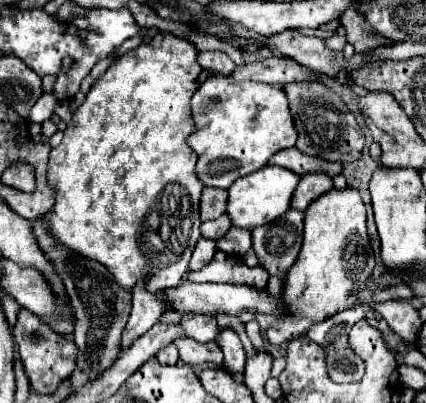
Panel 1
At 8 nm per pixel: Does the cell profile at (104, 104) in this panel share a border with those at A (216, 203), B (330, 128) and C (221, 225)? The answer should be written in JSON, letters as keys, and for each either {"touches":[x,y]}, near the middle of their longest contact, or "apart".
{"A":{"touches":[199,204]},"B":"apart","C":{"touches":[200,229]}}

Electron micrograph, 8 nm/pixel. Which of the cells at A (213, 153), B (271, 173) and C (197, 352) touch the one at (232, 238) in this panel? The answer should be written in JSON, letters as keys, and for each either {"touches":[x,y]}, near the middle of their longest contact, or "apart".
{"A":"apart","B":{"touches":[241,227]},"C":"apart"}

